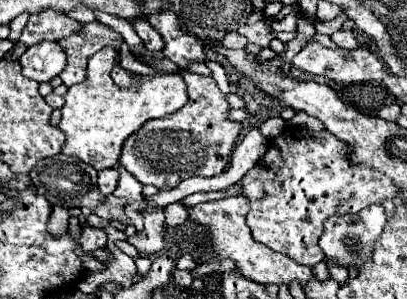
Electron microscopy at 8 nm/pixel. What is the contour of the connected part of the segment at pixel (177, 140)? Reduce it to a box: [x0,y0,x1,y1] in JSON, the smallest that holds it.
[119,72,241,190]

